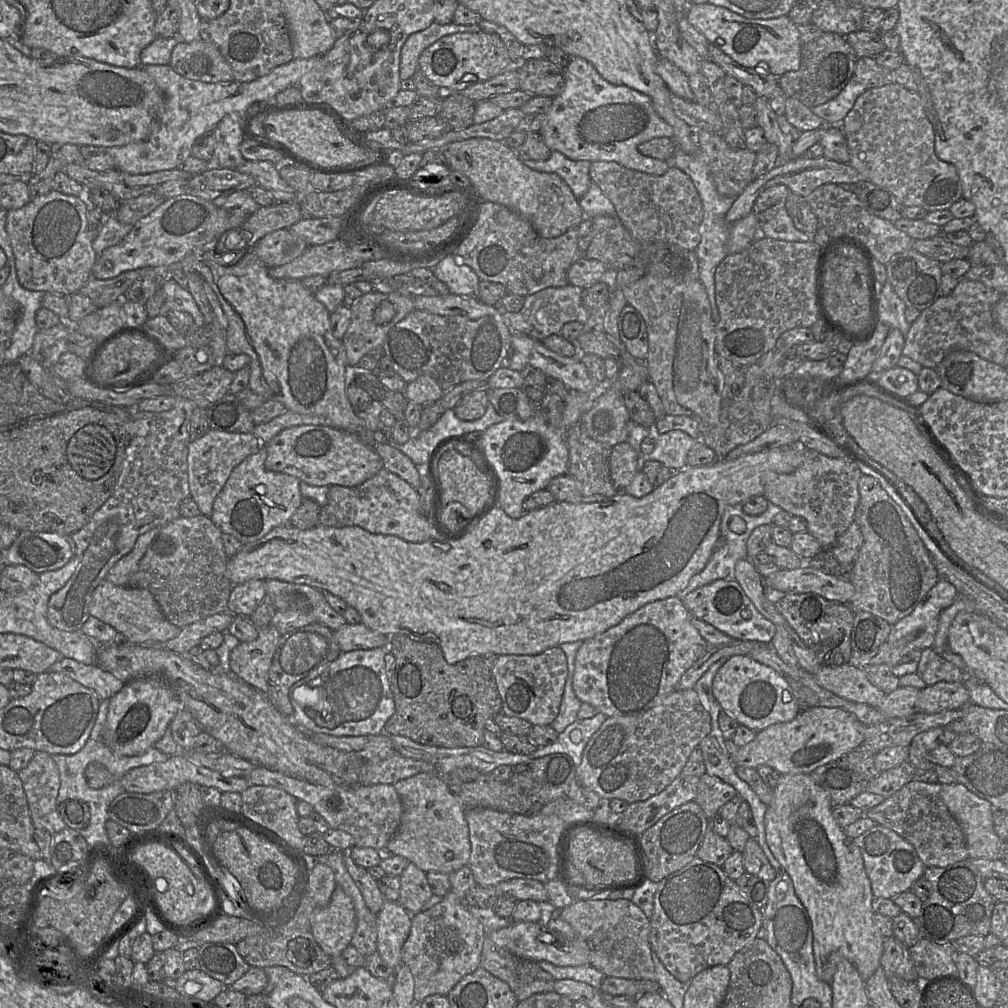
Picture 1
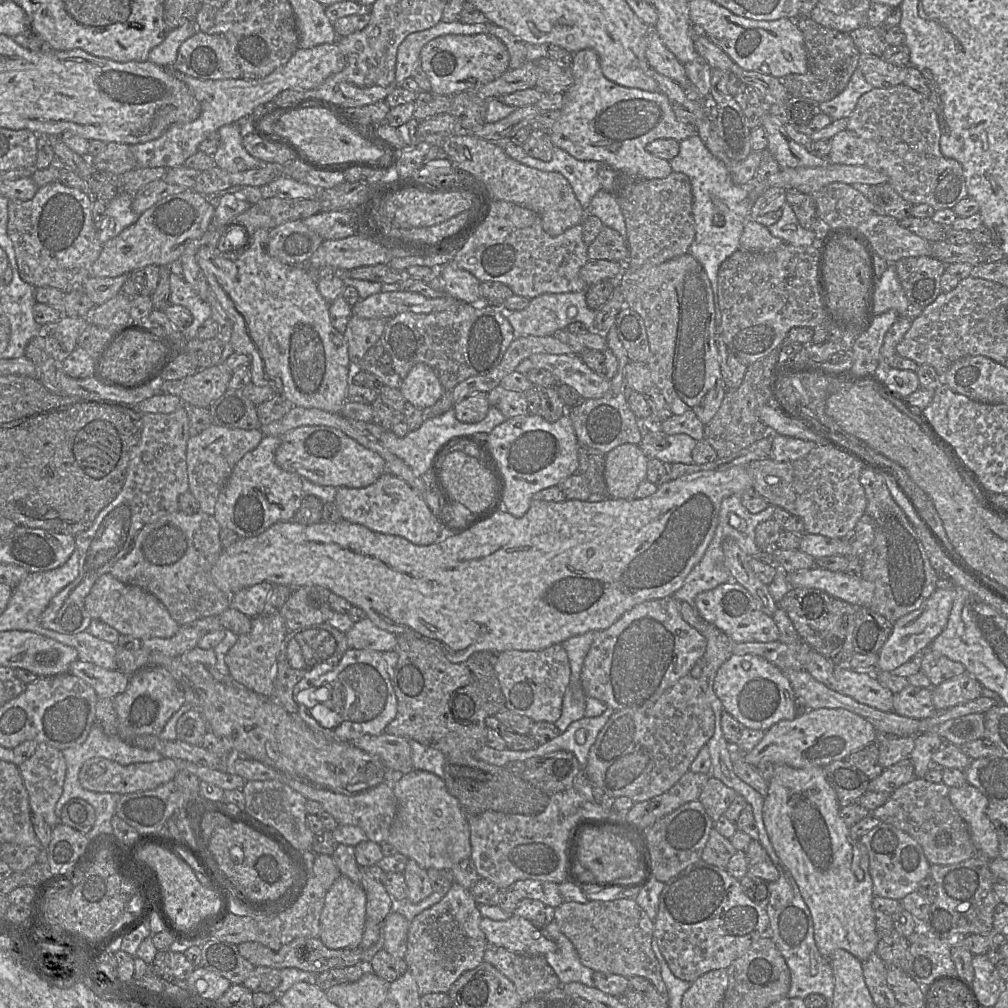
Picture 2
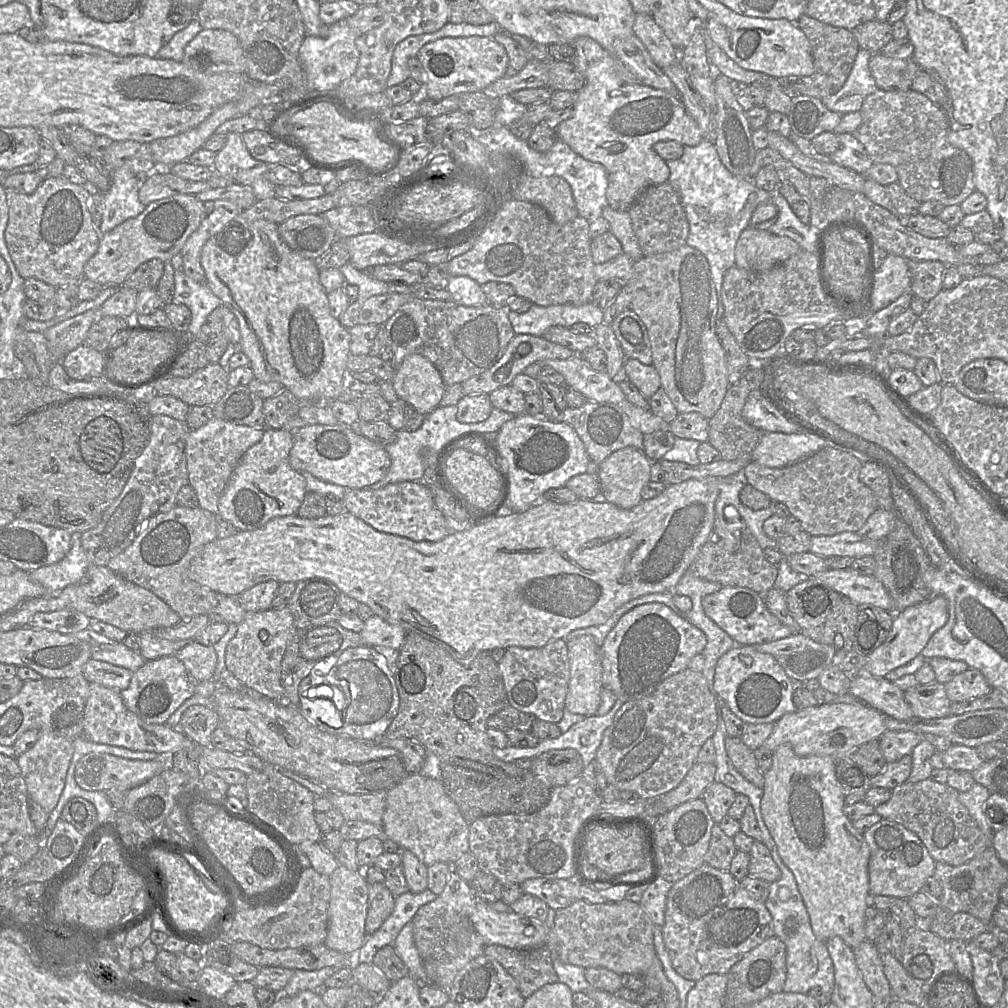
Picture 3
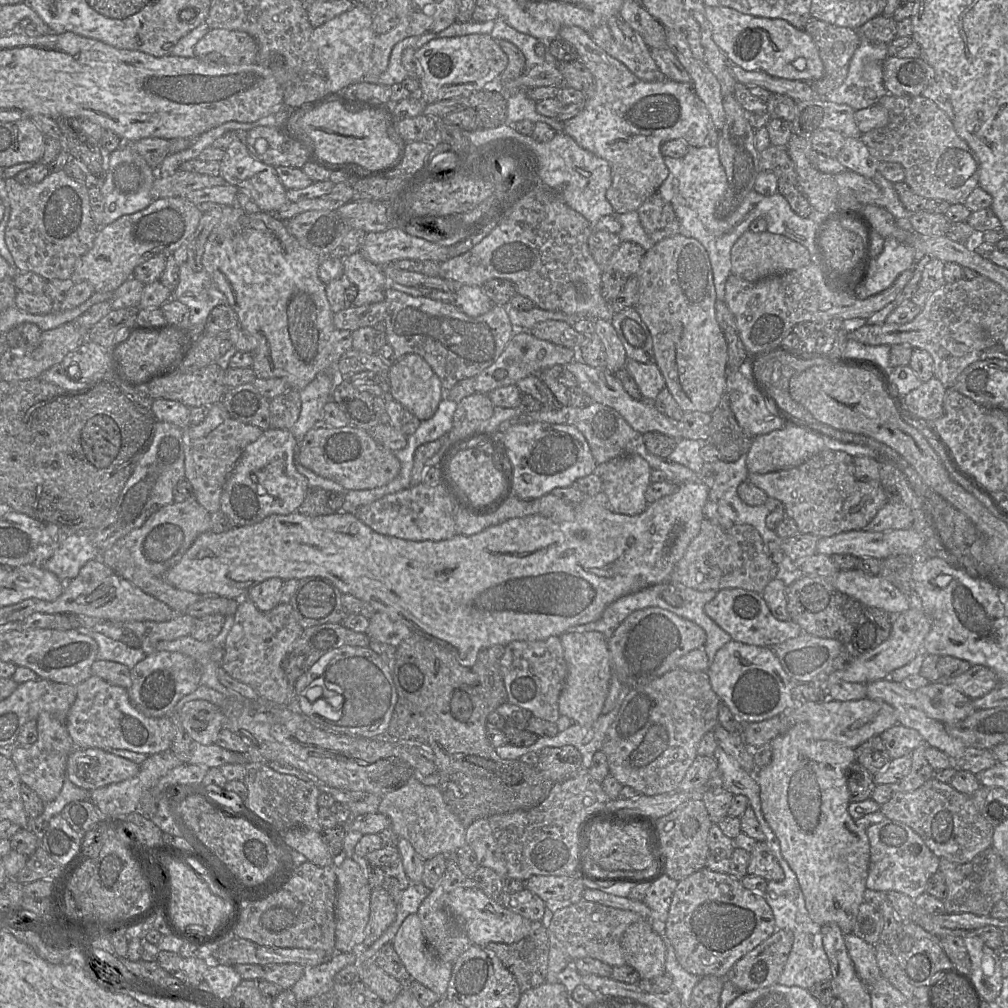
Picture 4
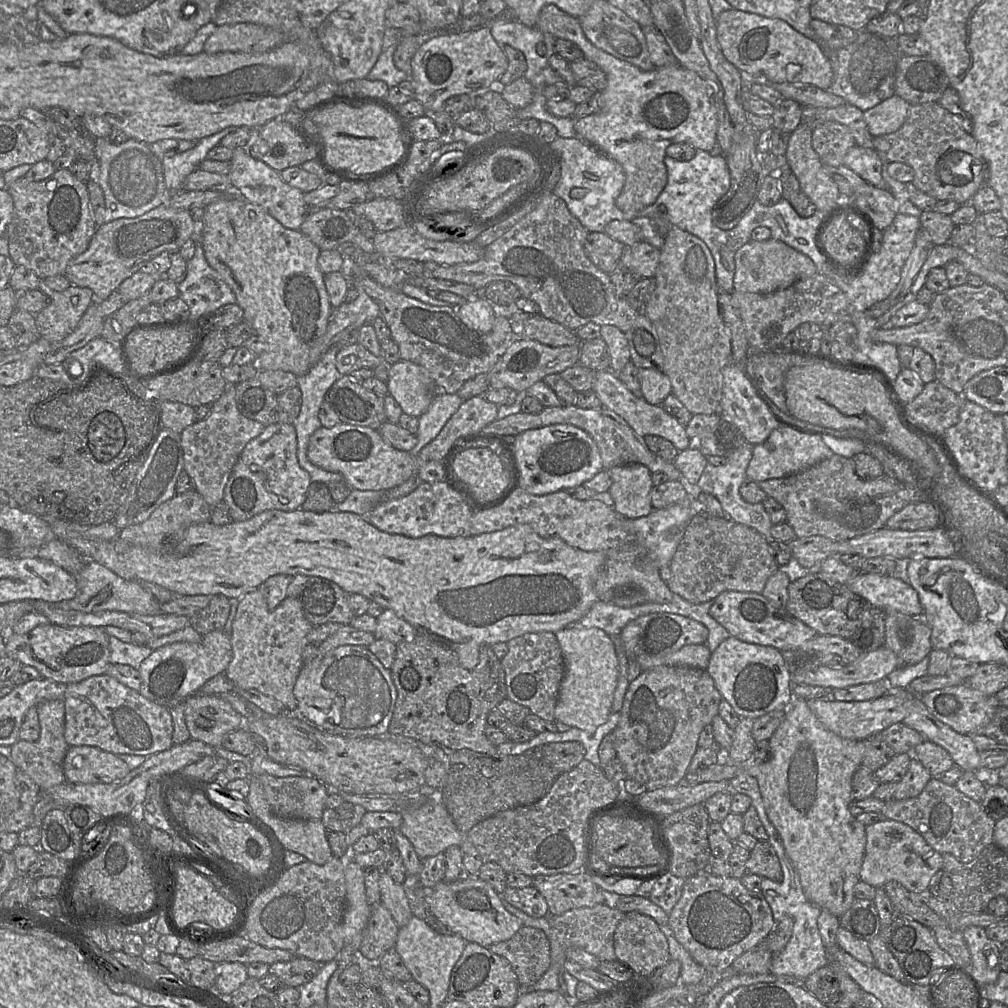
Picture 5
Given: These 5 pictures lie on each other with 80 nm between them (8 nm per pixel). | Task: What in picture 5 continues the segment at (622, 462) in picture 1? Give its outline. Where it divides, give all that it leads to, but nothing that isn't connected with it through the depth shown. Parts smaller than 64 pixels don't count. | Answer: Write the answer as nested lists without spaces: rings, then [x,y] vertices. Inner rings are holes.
[[[623,464],[607,470],[612,485],[608,492],[614,500],[614,510],[628,519],[649,515],[653,507],[650,491],[653,486],[650,470],[643,464]]]

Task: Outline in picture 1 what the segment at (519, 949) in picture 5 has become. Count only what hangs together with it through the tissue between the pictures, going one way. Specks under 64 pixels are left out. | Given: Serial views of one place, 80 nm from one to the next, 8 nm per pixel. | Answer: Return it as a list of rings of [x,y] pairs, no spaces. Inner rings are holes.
[[[486,935],[483,942],[480,967],[484,968],[493,976],[506,982],[518,1002],[537,993],[554,992],[555,978],[543,970],[538,962],[526,958],[520,958],[510,953],[508,950],[497,946],[488,935]]]

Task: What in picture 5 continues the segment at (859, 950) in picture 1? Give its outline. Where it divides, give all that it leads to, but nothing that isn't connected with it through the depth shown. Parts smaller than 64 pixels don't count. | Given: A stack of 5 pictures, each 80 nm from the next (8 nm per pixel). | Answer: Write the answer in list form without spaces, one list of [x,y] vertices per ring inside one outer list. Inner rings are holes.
[[[793,698],[784,710],[782,723],[769,739],[770,755],[767,761],[755,761],[752,758],[744,763],[733,764],[727,757],[722,757],[716,764],[695,773],[686,773],[679,785],[730,781],[741,773],[754,777],[758,782],[767,817],[778,832],[786,855],[799,875],[805,897],[812,904],[840,918],[856,898],[854,886],[860,880],[865,852],[866,826],[858,822],[849,810],[853,801],[851,781],[861,766],[865,745],[862,740],[845,739],[826,729],[812,713],[807,701]]]

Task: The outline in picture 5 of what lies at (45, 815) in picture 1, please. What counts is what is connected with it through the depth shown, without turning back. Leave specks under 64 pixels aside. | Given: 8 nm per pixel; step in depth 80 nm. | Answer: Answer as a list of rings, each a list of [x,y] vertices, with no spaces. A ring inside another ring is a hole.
[[[63,699],[45,701],[37,705],[40,735],[38,740],[28,742],[19,739],[11,747],[11,761],[17,770],[28,775],[41,789],[45,791],[53,786],[63,783],[65,775],[63,760],[69,745],[65,741],[65,705]]]

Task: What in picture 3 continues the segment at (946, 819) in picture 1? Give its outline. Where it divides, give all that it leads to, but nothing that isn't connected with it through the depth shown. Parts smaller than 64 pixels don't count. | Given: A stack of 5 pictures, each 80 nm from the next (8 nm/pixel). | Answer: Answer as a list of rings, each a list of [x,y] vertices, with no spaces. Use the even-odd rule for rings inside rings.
[[[928,778],[916,783],[905,782],[893,788],[891,792],[890,799],[877,806],[874,813],[914,832],[936,862],[952,866],[962,865],[991,845],[990,838],[959,801],[959,792],[947,783],[942,784]]]

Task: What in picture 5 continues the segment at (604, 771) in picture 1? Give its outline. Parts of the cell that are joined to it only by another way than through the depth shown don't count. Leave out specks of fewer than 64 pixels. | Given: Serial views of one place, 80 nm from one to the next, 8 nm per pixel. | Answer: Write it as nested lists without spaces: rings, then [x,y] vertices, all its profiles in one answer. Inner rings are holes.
[[[662,665],[642,671],[629,683],[620,719],[611,732],[616,758],[621,762],[627,778],[642,784],[647,791],[679,784],[698,748],[699,734],[718,715],[721,700],[712,677],[704,669]]]

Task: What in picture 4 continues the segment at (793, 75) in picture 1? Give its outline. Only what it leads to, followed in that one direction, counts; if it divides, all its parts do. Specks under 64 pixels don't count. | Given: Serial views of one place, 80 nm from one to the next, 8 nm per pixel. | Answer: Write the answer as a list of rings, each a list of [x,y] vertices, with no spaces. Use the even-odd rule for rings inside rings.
[[[814,17],[809,19],[804,31],[813,38],[824,65],[823,77],[811,82],[813,90],[822,98],[845,81],[860,37],[857,30],[835,26]]]

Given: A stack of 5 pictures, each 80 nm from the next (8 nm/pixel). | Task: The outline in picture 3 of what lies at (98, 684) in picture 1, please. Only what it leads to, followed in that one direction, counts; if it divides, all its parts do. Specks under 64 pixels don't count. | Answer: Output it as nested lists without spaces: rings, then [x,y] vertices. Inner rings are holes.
[[[89,659],[82,668],[82,675],[90,683],[122,691],[128,688],[133,672],[105,661]]]

